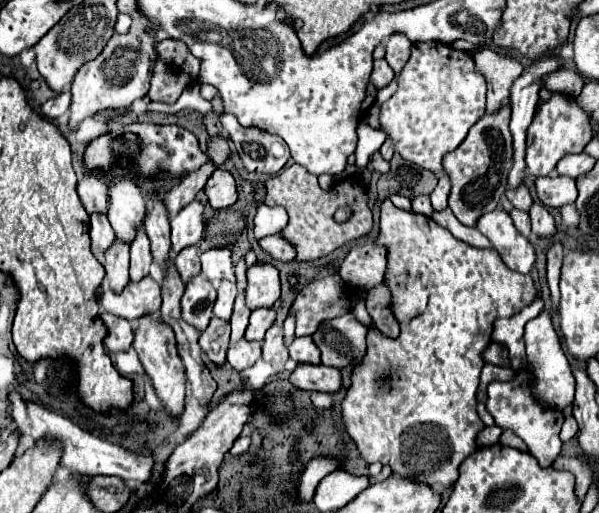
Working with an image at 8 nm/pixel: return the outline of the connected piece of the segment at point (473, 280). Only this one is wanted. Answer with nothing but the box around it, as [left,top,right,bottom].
[341,199,537,489]

